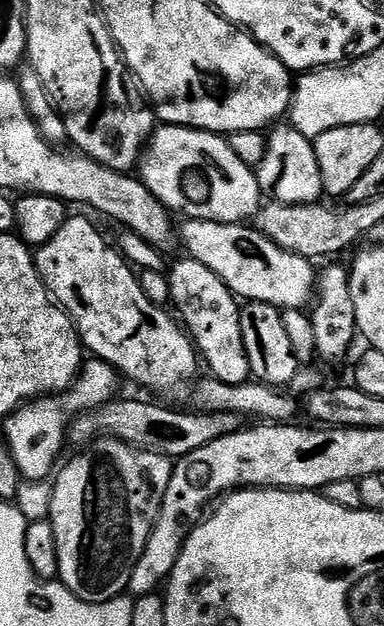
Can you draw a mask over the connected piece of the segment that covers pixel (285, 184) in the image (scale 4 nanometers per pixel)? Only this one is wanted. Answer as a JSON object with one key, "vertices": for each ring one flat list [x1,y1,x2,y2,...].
{"vertices":[[281,124,268,131,265,155,255,167,255,173,261,193,269,202,311,206,322,201,324,186,313,142,302,136,292,124]]}

